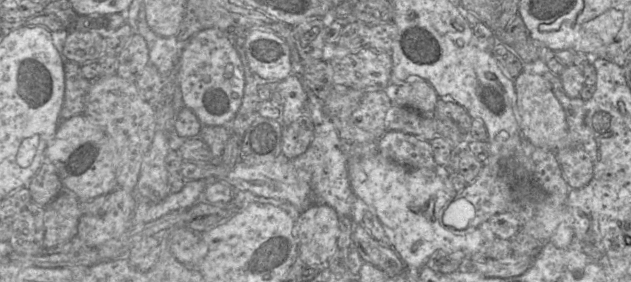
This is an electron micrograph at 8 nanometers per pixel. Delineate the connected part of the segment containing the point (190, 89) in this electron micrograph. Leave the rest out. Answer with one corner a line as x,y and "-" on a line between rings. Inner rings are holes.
209,28
195,34
181,49
178,81
185,107
194,112
202,125
230,126
242,102
245,76
240,55
227,33

